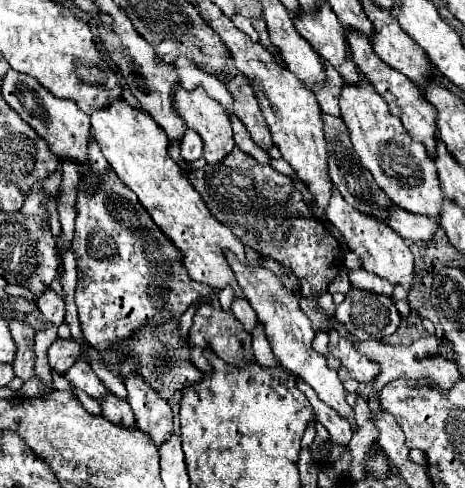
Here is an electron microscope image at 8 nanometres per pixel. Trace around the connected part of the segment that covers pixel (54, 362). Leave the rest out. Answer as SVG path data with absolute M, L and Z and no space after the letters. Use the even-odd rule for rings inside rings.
M56 338L54 342L52 342L52 346L48 348L48 362L50 362L50 366L54 368L54 370L58 370L58 372L66 372L76 360L86 360L88 364L90 364L90 356L88 356L88 352L86 352L86 348L78 342L78 340L74 340L74 338Z

